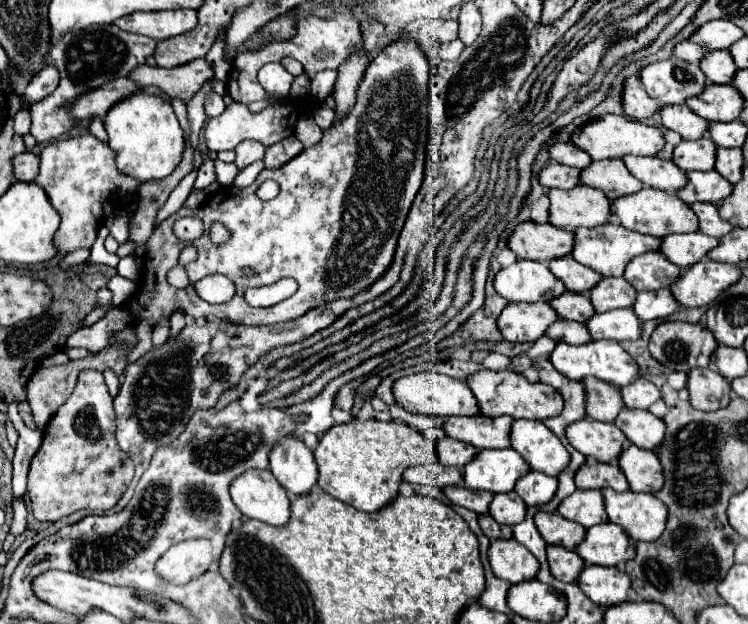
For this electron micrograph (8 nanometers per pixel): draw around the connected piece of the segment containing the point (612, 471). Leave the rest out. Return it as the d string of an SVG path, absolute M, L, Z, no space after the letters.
M586 461L586 465L580 465L580 469L576 471L574 481L578 489L602 489L602 487L612 487L616 491L628 489L628 481L618 463Z

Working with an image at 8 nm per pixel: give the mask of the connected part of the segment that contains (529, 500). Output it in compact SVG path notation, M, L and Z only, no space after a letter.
M532 471L528 477L520 477L520 481L516 481L514 491L524 499L526 505L542 505L554 497L556 487L556 477L544 477L544 473Z

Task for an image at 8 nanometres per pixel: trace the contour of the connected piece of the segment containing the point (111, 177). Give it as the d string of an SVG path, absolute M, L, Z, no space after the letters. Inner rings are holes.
M82 131L68 141L56 141L42 149L40 153L40 173L36 183L46 191L52 207L62 217L60 229L54 235L54 247L60 255L72 253L76 249L90 249L104 227L104 203L118 201L124 195L136 195L140 181L124 177L116 169L116 153L110 145L96 139L90 131Z

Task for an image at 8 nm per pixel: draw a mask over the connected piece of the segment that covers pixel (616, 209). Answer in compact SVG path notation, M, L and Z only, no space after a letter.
M644 187L640 189L640 193L614 199L612 217L630 231L646 233L654 237L666 237L670 233L694 233L698 229L698 217L692 213L692 209L684 201L680 201L674 193L666 193L652 187Z

